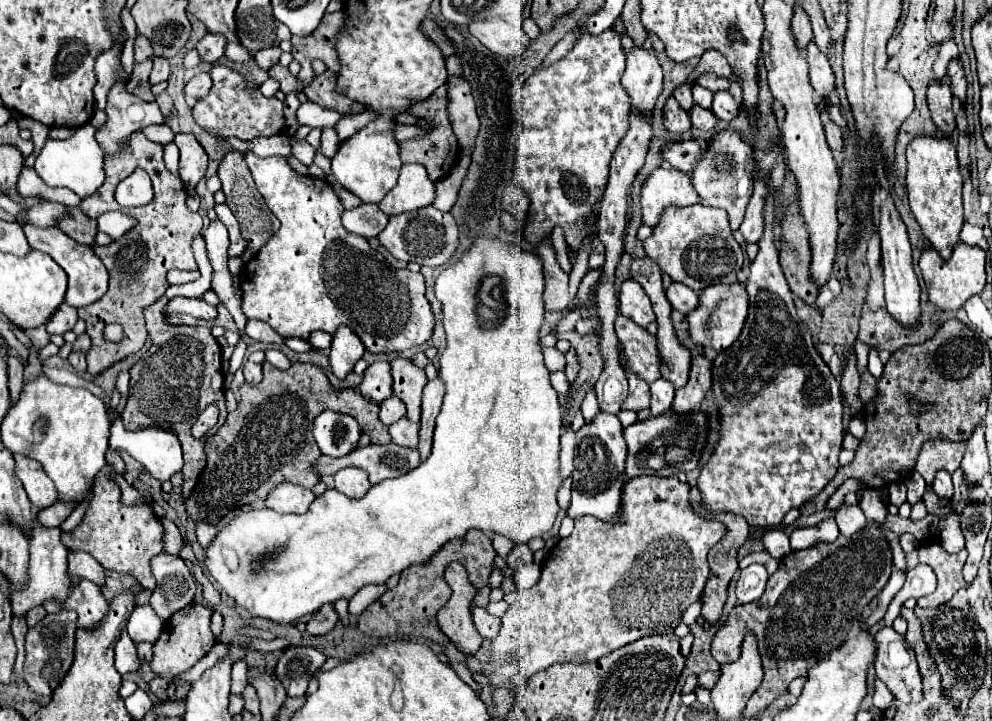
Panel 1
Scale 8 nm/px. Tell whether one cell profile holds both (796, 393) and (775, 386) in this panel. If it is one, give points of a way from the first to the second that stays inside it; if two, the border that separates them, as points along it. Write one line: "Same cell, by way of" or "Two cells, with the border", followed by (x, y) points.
Same cell, by way of (788, 382)

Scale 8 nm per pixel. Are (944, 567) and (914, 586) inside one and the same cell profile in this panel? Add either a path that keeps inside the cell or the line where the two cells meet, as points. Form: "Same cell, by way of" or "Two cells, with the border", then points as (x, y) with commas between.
Two cells, with the border (917, 599), (932, 594), (936, 590), (938, 584), (938, 580), (933, 568), (927, 566), (927, 564), (920, 563)

